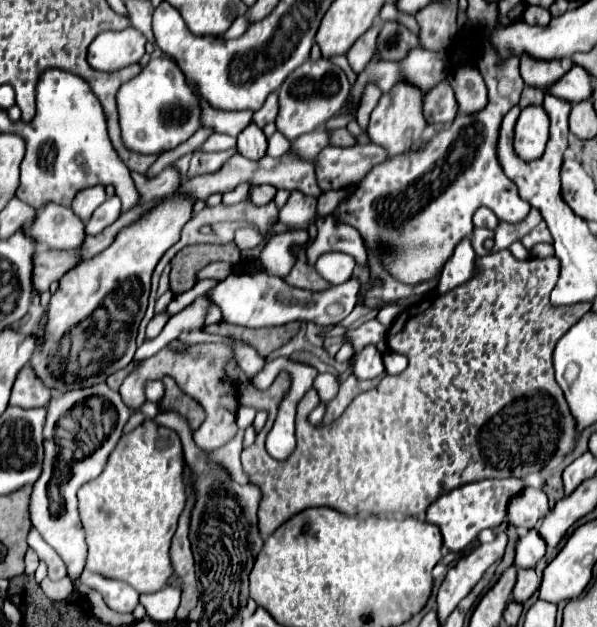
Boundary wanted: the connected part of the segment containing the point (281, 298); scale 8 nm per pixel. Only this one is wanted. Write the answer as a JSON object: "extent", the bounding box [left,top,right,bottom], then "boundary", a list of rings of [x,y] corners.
{"extent":[205,271,359,327],"boundary":[[[259,271],[257,275],[227,275],[223,281],[219,281],[215,287],[211,287],[205,295],[211,303],[215,303],[221,313],[223,321],[243,327],[273,327],[273,325],[285,325],[289,321],[311,321],[321,327],[335,327],[339,325],[355,307],[357,293],[359,293],[359,279],[351,277],[349,281],[341,285],[333,285],[327,291],[315,293],[299,287],[287,285],[279,277],[271,277],[265,271]]]}

